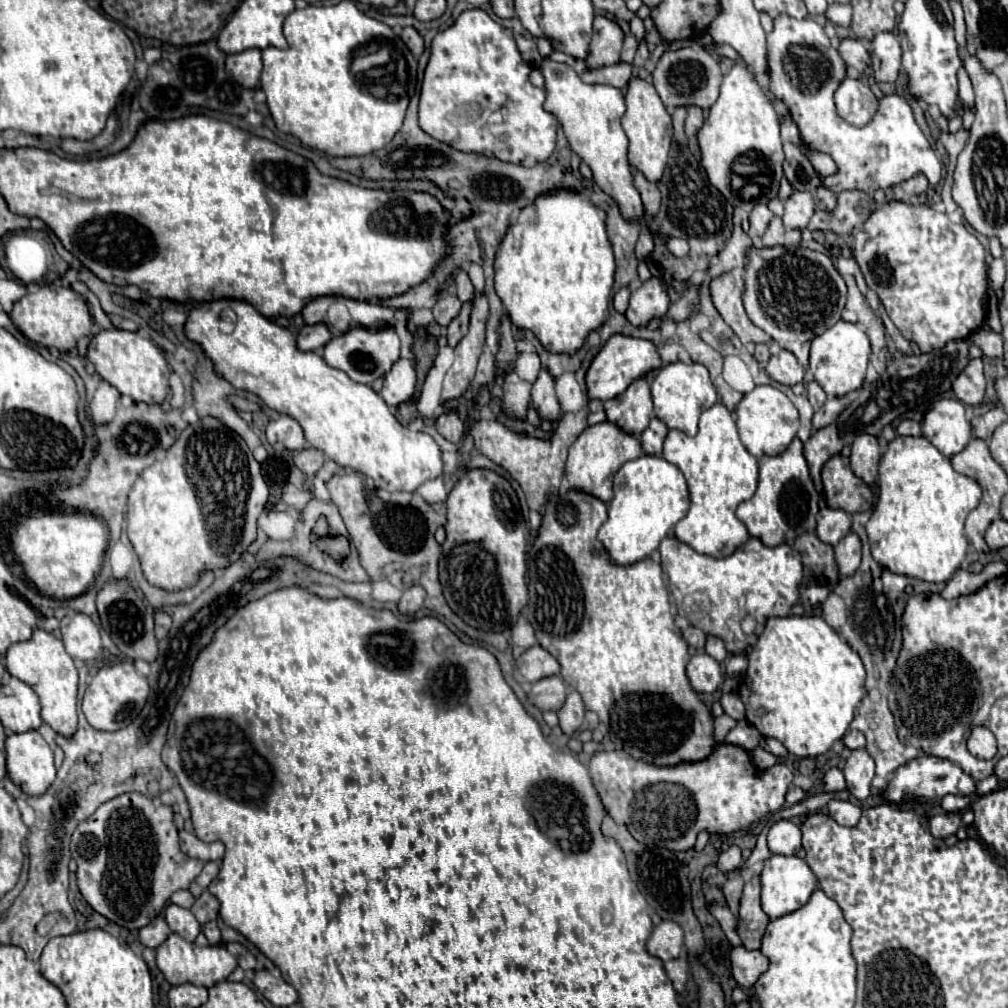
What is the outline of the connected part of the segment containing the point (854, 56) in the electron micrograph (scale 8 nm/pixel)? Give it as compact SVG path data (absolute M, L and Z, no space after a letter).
M854 38L840 40L838 52L840 52L842 60L846 62L846 66L856 68L858 72L864 72L864 70L868 68L870 54L868 54L868 50L864 48L864 44L862 44L862 42L858 42L858 40L854 40Z

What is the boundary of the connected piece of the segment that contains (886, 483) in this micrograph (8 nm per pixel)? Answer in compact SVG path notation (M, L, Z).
M896 436L888 450L880 458L880 478L878 478L878 502L866 524L868 540L872 546L872 558L896 574L906 574L926 582L946 582L960 568L966 558L968 540L964 534L964 520L970 510L978 506L982 498L980 484L956 472L950 458L944 456L934 444L924 436Z

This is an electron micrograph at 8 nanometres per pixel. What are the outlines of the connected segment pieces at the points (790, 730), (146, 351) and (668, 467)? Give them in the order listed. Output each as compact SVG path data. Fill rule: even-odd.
M822 616L768 618L764 632L748 654L748 662L746 680L752 690L752 708L756 712L756 718L750 718L752 724L762 732L762 736L780 740L786 750L798 758L816 758L840 740L848 732L856 708L866 696L866 670L860 656L834 628L826 624Z
M115 327L102 330L92 336L86 358L94 364L96 372L120 394L126 394L132 400L146 404L162 404L166 400L170 366L162 350L142 332L126 332Z
M642 454L636 460L624 462L614 474L614 498L608 502L608 520L600 526L598 538L612 562L634 564L658 548L660 540L686 516L688 506L690 496L684 474L662 456Z

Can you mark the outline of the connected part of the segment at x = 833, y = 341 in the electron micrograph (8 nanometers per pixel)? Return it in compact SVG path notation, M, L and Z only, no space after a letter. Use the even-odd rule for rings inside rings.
M840 320L840 322L836 322L836 326L828 328L824 334L820 334L812 340L810 372L828 396L844 396L862 386L862 382L866 378L866 366L868 366L870 354L872 354L872 350L870 350L866 332L858 324Z

